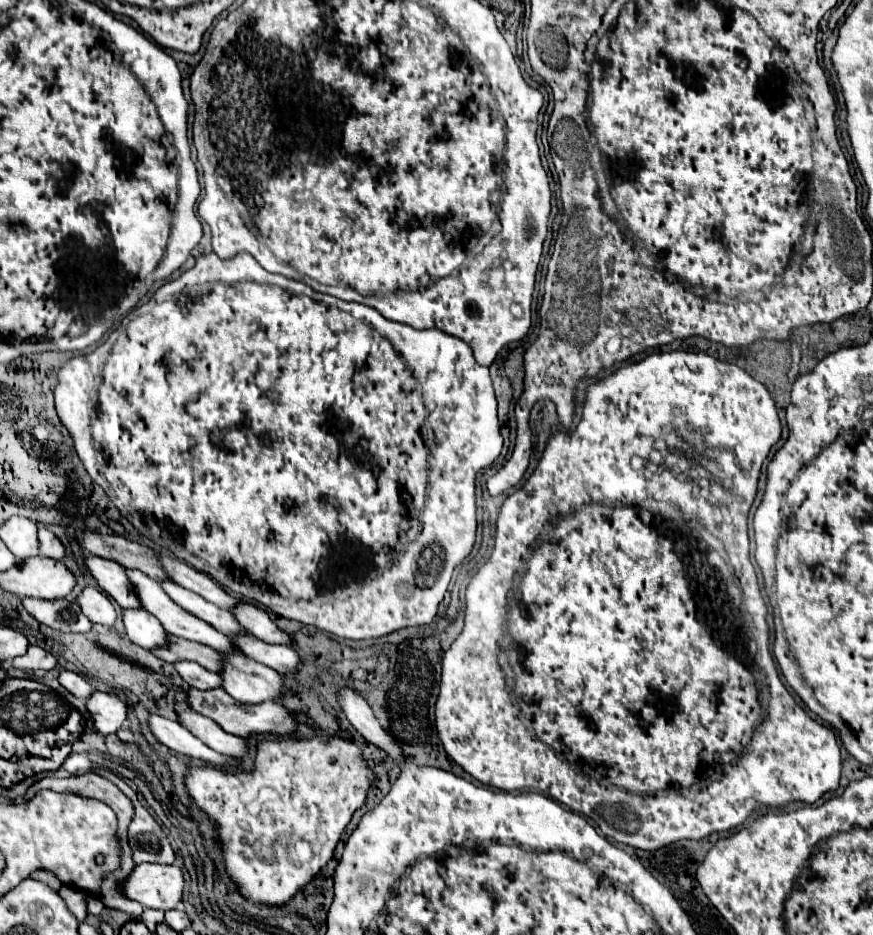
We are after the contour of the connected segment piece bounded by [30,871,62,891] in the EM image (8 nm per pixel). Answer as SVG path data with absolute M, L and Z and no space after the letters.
M34 871L32 875L30 875L32 879L36 879L36 881L42 881L42 883L46 883L46 885L50 885L54 891L58 891L60 889L60 879L54 875L54 873L50 873L50 871Z

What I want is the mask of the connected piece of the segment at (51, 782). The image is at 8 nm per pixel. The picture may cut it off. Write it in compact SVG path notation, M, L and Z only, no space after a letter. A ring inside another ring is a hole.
M86 773L86 775L78 775L78 777L70 777L70 779L44 777L44 779L40 779L40 783L34 783L28 789L26 799L36 795L40 789L52 789L52 791L58 791L58 793L76 793L76 795L82 795L82 797L104 801L106 805L110 805L114 809L114 813L118 817L118 843L120 843L120 849L124 851L124 845L128 847L126 829L132 821L134 809L132 809L130 799L106 777L102 777L98 773Z

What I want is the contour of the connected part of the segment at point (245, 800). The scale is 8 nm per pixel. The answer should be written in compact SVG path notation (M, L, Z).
M276 737L262 739L256 745L250 771L190 767L184 783L192 805L198 807L218 829L226 875L236 883L238 893L260 907L282 907L290 903L294 895L334 857L344 827L350 823L354 811L364 805L366 793L372 789L374 771L370 771L358 745L342 737Z

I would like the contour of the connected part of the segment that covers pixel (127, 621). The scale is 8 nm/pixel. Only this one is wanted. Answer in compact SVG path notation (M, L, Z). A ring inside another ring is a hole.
M124 609L122 621L126 627L126 635L134 645L140 645L144 649L154 649L166 643L168 633L164 627L154 619L150 613L142 609Z

